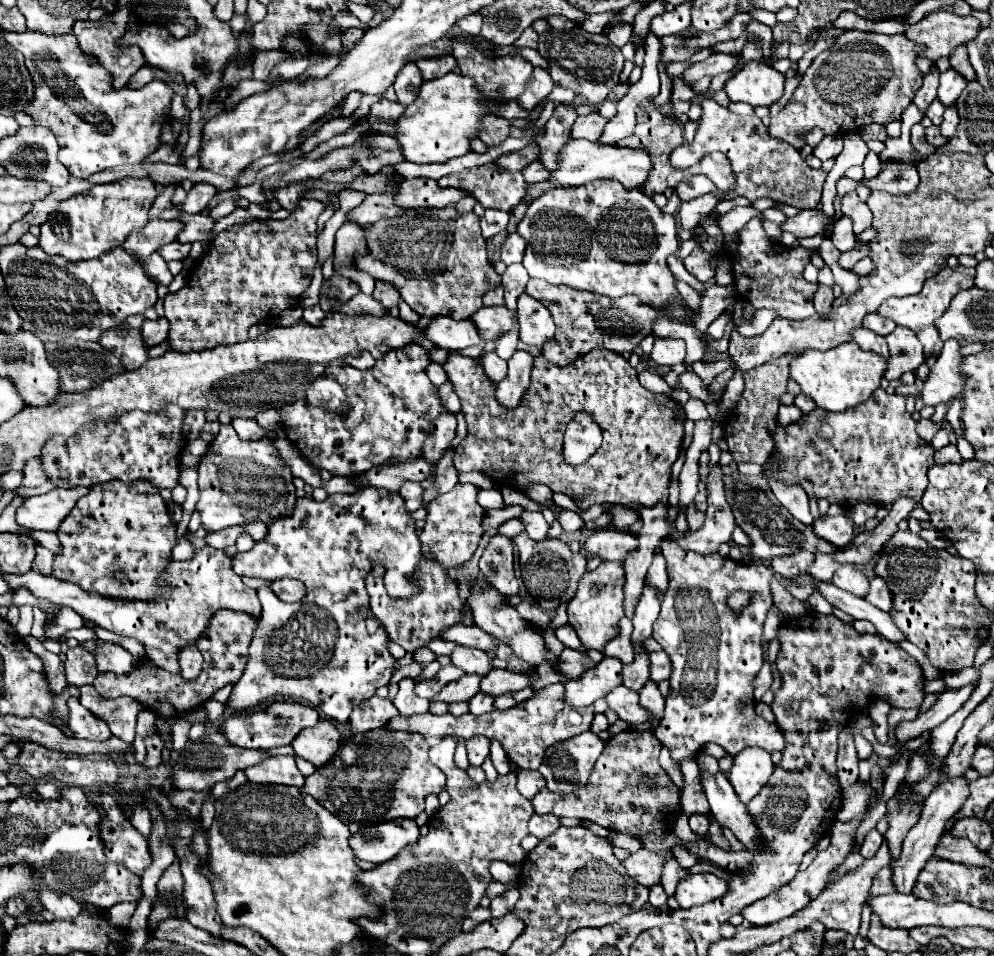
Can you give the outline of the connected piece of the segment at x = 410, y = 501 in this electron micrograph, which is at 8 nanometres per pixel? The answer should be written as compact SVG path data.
M407 482L407 484L401 486L399 494L405 498L405 504L407 504L409 512L415 512L417 508L423 506L423 486L421 484Z

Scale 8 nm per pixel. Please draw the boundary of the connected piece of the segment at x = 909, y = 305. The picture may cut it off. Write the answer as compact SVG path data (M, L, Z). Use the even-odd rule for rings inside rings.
M943 268L937 276L929 278L923 284L923 290L919 294L905 296L905 298L889 298L877 308L877 314L891 318L899 326L907 326L919 338L919 342L923 344L925 360L929 356L939 356L939 352L943 348L943 340L939 338L939 332L935 328L935 320L941 316L941 312L945 312L945 308L949 306L953 294L957 292L957 288L955 288L957 284L951 284L951 276L957 276L957 272L947 272L947 268Z

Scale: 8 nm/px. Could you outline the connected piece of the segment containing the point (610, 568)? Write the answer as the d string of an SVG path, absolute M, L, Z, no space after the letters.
M601 562L599 568L585 572L579 580L579 588L573 600L567 604L569 624L575 628L583 648L605 652L605 644L617 636L617 622L623 618L623 586L625 586L625 572L623 564L619 562Z

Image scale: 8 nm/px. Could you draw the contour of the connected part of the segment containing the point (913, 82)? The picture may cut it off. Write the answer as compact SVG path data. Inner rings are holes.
M871 34L869 42L855 44L855 52L851 56L847 54L847 60L827 62L817 56L803 74L803 80L787 106L771 118L769 136L777 136L799 150L805 146L799 134L811 128L821 128L825 134L837 136L855 132L873 122L889 124L901 116L923 84L923 74L915 66L919 52L921 44L913 44L913 40L909 40L905 34Z

